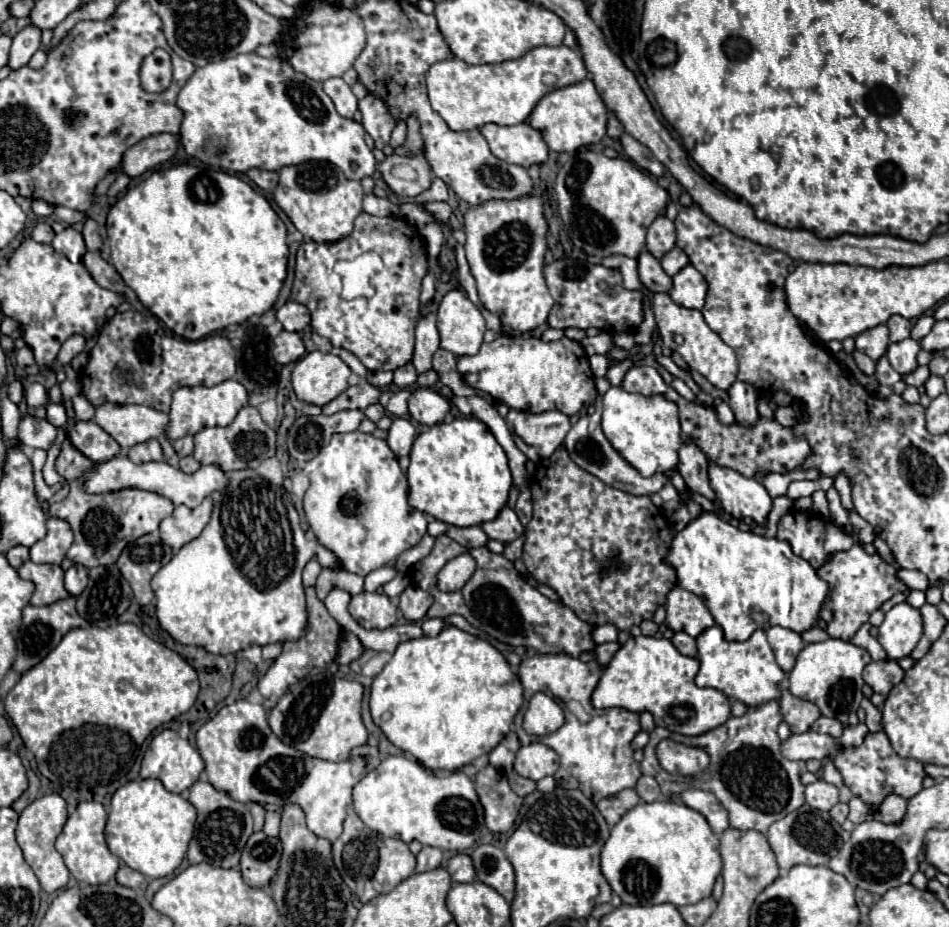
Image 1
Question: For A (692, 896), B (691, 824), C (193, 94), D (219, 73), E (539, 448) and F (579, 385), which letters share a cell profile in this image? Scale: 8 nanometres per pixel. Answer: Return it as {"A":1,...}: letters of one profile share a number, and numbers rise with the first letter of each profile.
{"A":1,"B":1,"C":2,"D":2,"E":3,"F":4}

